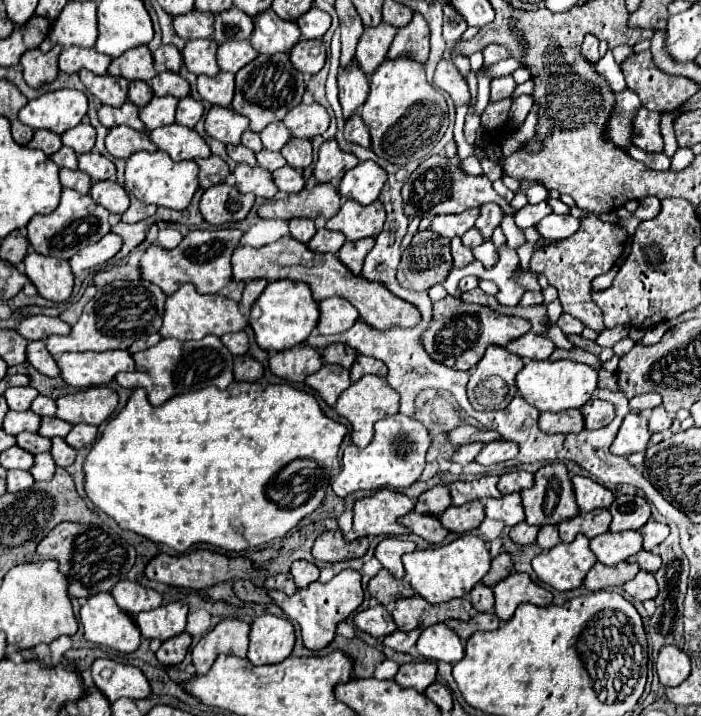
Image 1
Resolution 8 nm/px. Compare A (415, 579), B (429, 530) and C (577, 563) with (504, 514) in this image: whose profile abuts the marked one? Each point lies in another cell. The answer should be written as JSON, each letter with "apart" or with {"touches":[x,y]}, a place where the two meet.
{"A":"apart","B":"apart","C":"apart"}

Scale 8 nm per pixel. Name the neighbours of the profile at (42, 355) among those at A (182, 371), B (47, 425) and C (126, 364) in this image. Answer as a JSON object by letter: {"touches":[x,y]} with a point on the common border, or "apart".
{"A":"apart","B":"apart","C":{"touches":[58,366]}}

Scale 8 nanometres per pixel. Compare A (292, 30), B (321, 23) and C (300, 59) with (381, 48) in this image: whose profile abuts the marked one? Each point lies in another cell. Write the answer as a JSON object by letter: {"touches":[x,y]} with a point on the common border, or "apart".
{"A":"apart","B":"apart","C":"apart"}

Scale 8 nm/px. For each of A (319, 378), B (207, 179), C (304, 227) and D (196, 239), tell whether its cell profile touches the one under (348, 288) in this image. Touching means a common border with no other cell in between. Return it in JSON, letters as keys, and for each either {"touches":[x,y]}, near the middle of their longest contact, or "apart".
{"A":"apart","B":"apart","C":{"touches":[297,239]},"D":{"touches":[231,262]}}

